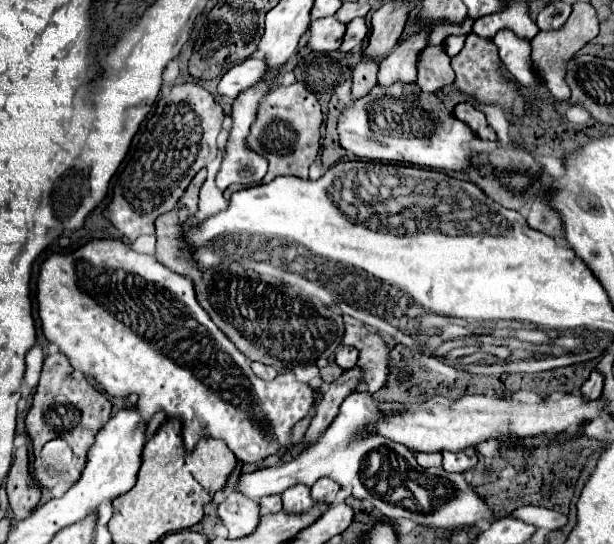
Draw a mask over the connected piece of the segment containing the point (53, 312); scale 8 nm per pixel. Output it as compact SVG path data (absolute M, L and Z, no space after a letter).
M107 238L107 240L89 240L87 244L83 244L81 248L73 250L73 252L51 252L39 268L35 298L37 298L37 314L39 314L39 320L41 320L43 336L49 342L59 346L59 350L67 356L69 364L75 370L81 370L85 376L93 376L103 386L103 390L113 398L125 398L129 394L137 394L139 396L137 410L139 410L139 414L145 422L149 422L157 412L163 412L167 416L167 420L173 420L173 418L179 420L181 422L181 436L183 436L183 444L185 444L187 452L191 452L197 446L197 442L203 440L203 438L217 438L217 440L223 440L229 446L229 450L235 454L235 458L239 462L257 464L257 462L265 460L267 456L277 454L281 448L287 450L291 446L291 436L293 436L295 424L307 416L307 412L313 404L313 390L307 384L299 382L293 372L279 374L271 382L265 382L265 380L257 378L251 370L249 358L245 358L243 352L239 352L231 344L231 340L213 324L211 316L201 308L201 304L195 298L193 282L189 278L185 278L181 274L175 274L169 268L165 268L155 256L135 252L133 248L125 246L121 240L111 240L111 238Z

